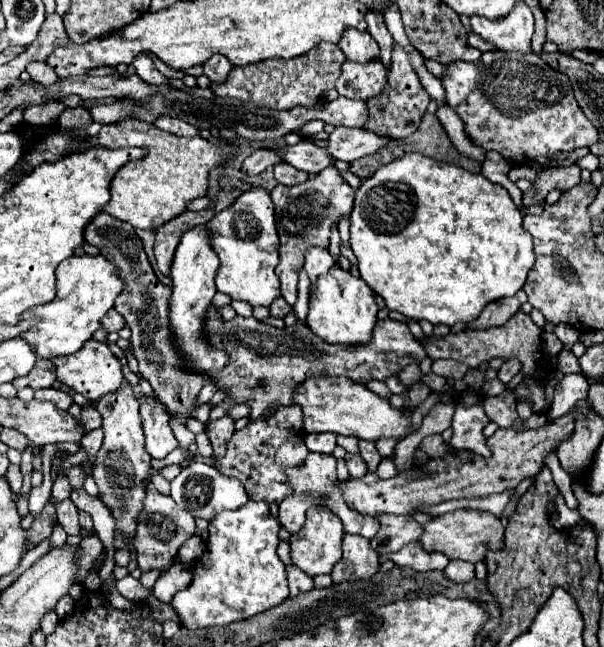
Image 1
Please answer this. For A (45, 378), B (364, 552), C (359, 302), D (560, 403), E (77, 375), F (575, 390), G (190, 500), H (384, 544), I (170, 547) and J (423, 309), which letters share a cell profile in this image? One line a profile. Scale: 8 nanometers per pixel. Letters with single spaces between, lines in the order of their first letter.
A
B
C
D F
E
G
H
I
J

